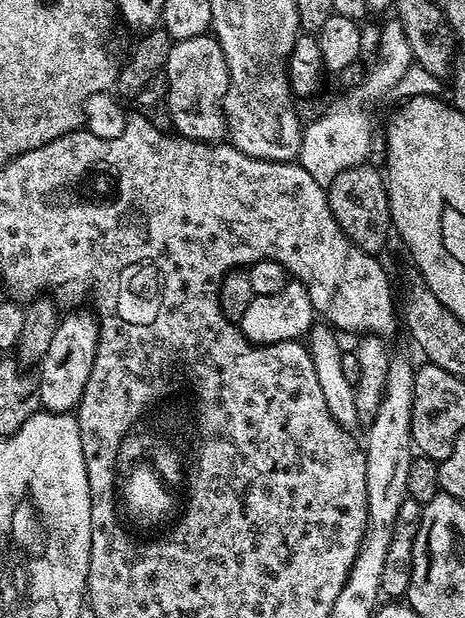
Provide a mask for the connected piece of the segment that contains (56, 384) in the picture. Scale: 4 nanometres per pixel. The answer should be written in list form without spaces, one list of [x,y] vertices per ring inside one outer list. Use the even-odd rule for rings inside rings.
[[[76,309],[73,315],[65,314],[60,320],[58,329],[54,329],[54,337],[50,341],[50,349],[38,364],[38,386],[40,388],[40,405],[45,411],[72,413],[82,401],[82,393],[86,389],[86,381],[90,381],[90,369],[94,369],[96,346],[100,336],[100,324],[95,314],[84,309]]]

